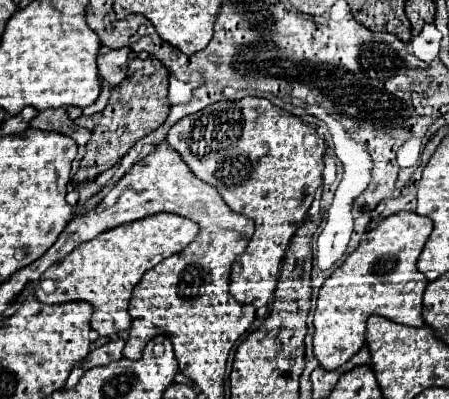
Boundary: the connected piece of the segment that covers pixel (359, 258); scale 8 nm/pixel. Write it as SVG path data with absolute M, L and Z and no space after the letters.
M397 212L393 216L383 218L373 230L365 234L365 238L359 242L357 250L345 258L345 262L323 282L317 298L317 310L313 318L313 354L319 360L321 368L335 370L341 364L345 364L353 354L359 352L359 348L365 344L365 330L367 330L367 318L371 314L383 316L387 320L393 320L397 324L415 326L421 328L425 322L421 318L421 298L427 288L427 280L417 270L417 258L433 230L433 222L425 216L419 216L415 212Z

